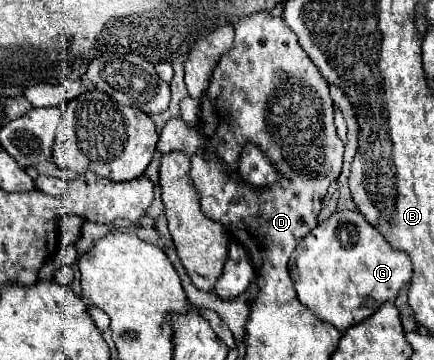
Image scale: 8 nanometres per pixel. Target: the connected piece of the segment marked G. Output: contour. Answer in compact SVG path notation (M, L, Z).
M350 209L334 211L310 231L298 243L292 267L292 279L300 301L310 307L318 319L338 327L338 331L346 331L370 317L376 311L374 307L394 299L410 277L410 257L390 247L378 227L370 225L360 211Z

